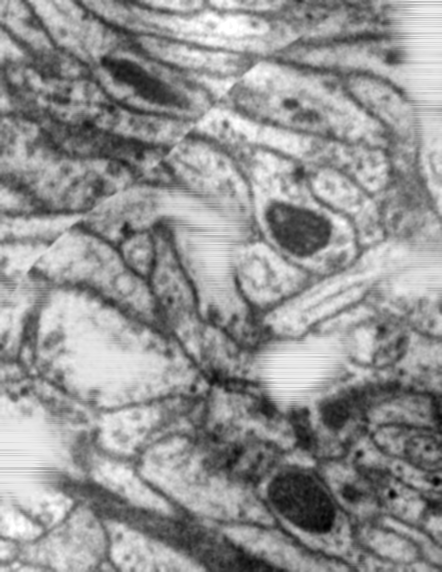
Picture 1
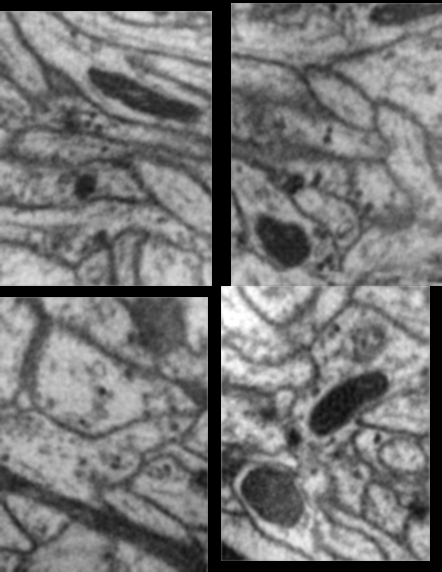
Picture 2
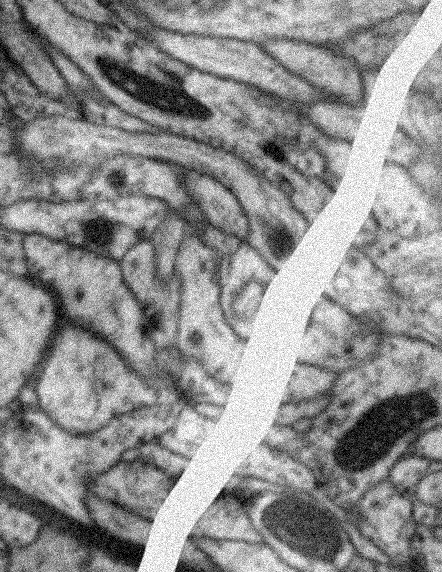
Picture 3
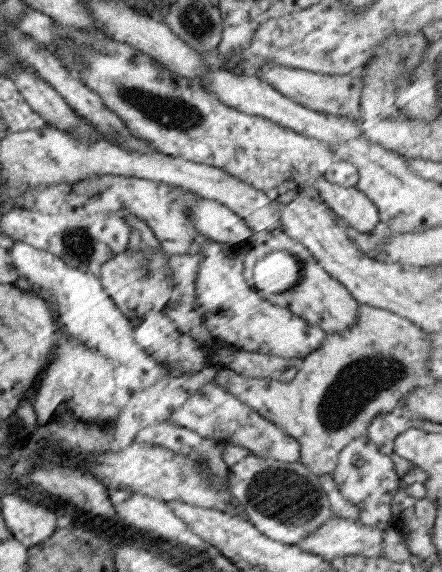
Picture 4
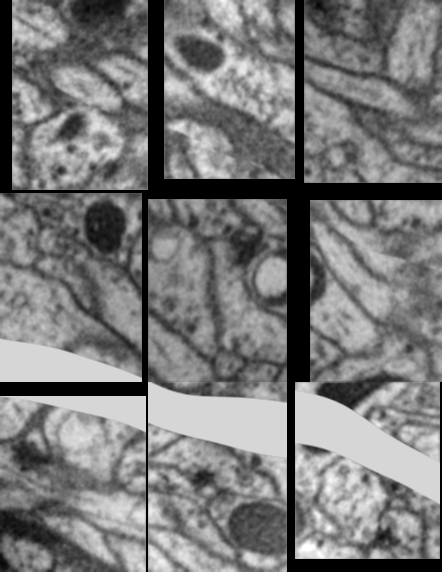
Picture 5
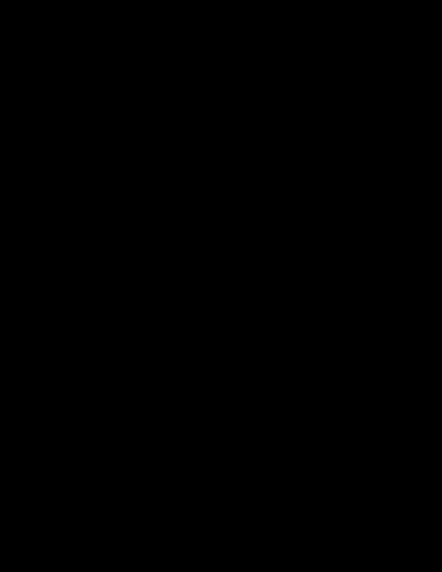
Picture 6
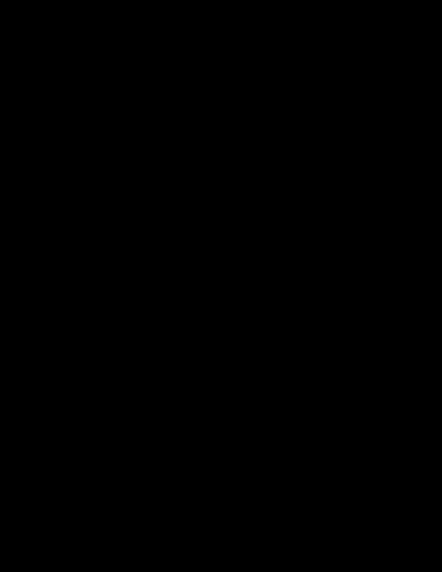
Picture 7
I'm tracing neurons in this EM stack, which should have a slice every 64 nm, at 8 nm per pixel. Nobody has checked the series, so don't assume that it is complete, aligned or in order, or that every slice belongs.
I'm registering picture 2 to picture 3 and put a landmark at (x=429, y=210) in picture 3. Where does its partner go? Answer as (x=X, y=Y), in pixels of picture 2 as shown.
(x=411, y=199)

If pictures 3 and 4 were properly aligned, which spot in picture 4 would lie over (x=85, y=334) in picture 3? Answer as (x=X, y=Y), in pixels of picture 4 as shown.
(x=79, y=340)

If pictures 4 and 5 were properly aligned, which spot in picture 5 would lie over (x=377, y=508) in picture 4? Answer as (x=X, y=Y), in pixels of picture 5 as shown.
(x=365, y=522)

